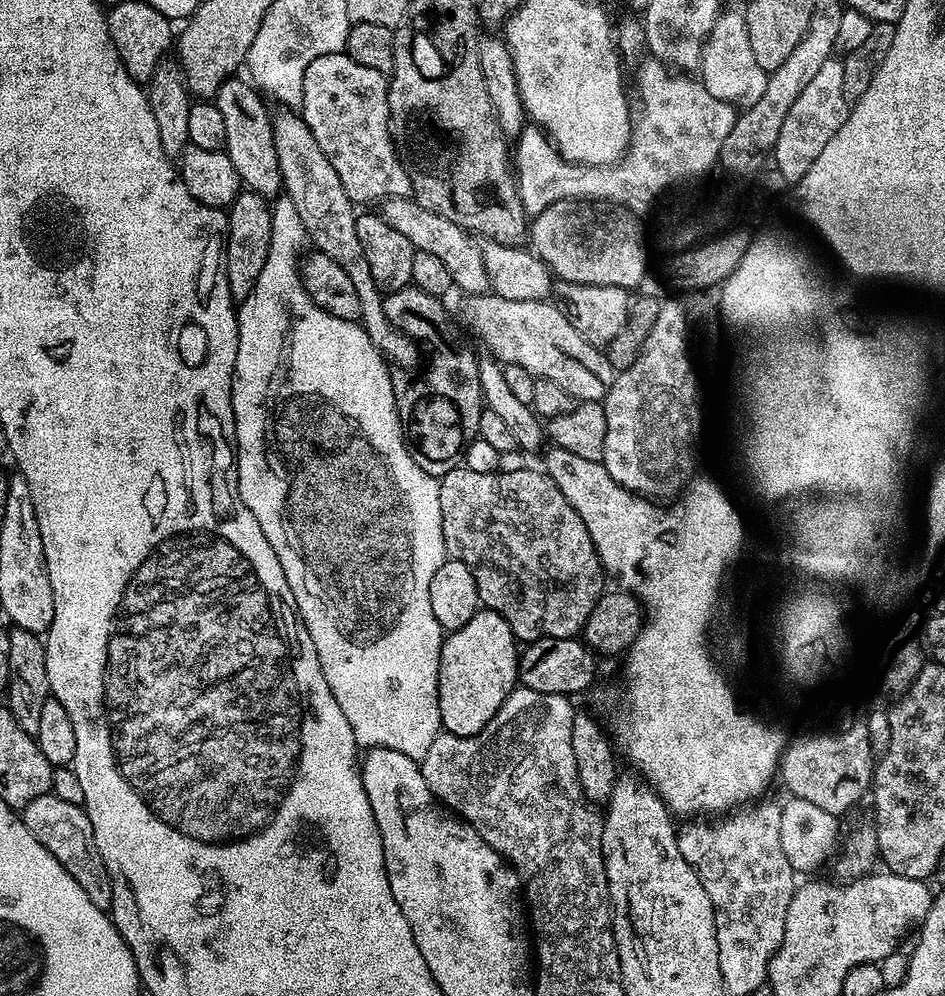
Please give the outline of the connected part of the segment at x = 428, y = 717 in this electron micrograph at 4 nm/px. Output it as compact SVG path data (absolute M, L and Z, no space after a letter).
M281 194L271 201L270 207L270 250L266 254L262 272L254 282L254 290L250 290L250 294L239 301L236 309L238 358L232 375L232 409L236 423L236 485L242 502L246 502L254 518L258 518L258 526L262 526L262 534L266 534L266 542L274 546L274 554L278 554L278 562L282 562L282 574L286 574L286 582L294 594L294 607L310 634L310 642L314 642L314 650L318 650L318 662L326 678L326 686L330 686L338 706L342 706L342 714L346 714L346 722L350 722L354 730L357 745L364 750L398 750L398 754L406 754L419 762L426 758L426 750L430 750L434 738L442 731L438 710L438 666L440 648L444 645L446 635L444 629L438 626L438 618L434 618L434 609L430 606L430 578L434 578L434 570L438 570L438 566L442 566L446 559L442 530L439 526L428 528L430 477L426 470L422 470L422 466L418 466L418 462L414 462L404 439L396 399L397 385L392 384L388 361L370 342L363 326L355 320L338 318L322 310L322 306L312 301L302 282L300 266L309 239L302 226L302 218L298 218L294 202L290 202L287 194Z

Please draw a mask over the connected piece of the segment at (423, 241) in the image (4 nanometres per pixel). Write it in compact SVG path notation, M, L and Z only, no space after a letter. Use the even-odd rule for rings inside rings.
M411 195L390 196L382 204L382 215L394 230L400 231L417 252L434 254L450 270L450 278L457 289L467 294L484 294L489 291L488 275L484 266L484 256L481 247L472 242L473 237L465 232L450 218L442 218L442 214L434 214L434 210L426 210Z

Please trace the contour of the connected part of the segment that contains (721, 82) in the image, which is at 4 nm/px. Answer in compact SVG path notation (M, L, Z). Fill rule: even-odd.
M721 11L710 34L704 39L698 72L710 94L740 110L754 106L754 102L758 102L758 98L766 94L769 72L758 66L758 58L754 58L743 11Z

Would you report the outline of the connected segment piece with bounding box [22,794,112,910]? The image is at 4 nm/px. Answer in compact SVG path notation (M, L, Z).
M51 794L39 796L22 809L22 823L26 825L30 834L34 834L38 842L42 842L42 846L46 846L50 854L54 854L54 858L58 858L58 862L62 862L62 866L66 866L70 878L74 878L74 882L78 882L78 886L86 890L94 906L105 910L111 909L110 874L102 862L102 854L98 854L90 818L81 805L62 802L62 798Z

